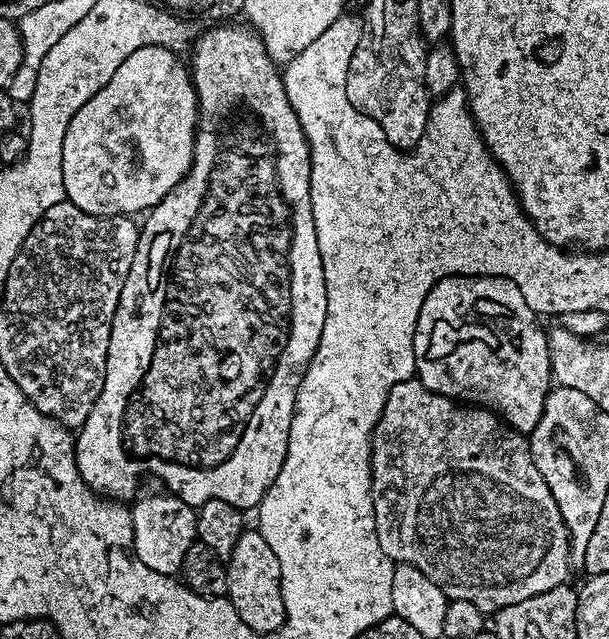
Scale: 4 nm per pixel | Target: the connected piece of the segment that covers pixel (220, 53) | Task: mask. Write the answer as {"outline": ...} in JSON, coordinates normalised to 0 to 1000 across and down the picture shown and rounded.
{"outline":[[[351,39],[346,49],[338,49],[323,56],[317,63],[315,78],[310,81],[309,110],[314,124],[319,125],[319,138],[325,147],[325,203],[319,208],[319,250],[309,264],[309,271],[296,285],[279,297],[278,305],[271,305],[255,324],[248,324],[243,335],[238,338],[240,351],[232,351],[227,363],[227,388],[217,402],[217,421],[210,421],[210,433],[204,440],[204,452],[197,452],[197,471],[194,482],[187,491],[187,501],[181,510],[181,532],[177,534],[177,559],[174,560],[174,588],[171,590],[171,603],[164,621],[158,628],[158,634],[151,634],[151,646],[144,646],[144,653],[135,660],[131,673],[126,676],[122,690],[122,714],[125,715],[125,728],[131,734],[131,746],[154,768],[161,770],[163,776],[179,778],[187,784],[207,784],[207,779],[218,772],[227,762],[227,748],[232,743],[255,743],[263,754],[268,756],[271,767],[278,773],[291,775],[294,781],[312,789],[314,793],[323,797],[333,787],[348,784],[374,784],[374,790],[392,797],[422,795],[429,787],[430,779],[440,772],[440,765],[447,759],[447,753],[453,753],[453,746],[460,740],[460,734],[466,728],[466,715],[473,709],[473,678],[479,665],[479,653],[483,651],[483,635],[489,626],[489,606],[496,601],[496,592],[502,582],[504,571],[512,565],[512,559],[519,552],[519,546],[525,540],[525,521],[532,521],[532,502],[535,501],[535,485],[539,484],[539,465],[535,463],[535,441],[532,440],[532,421],[525,408],[525,383],[519,383],[519,358],[512,346],[512,315],[509,313],[509,230],[502,224],[499,214],[499,202],[489,194],[486,177],[476,167],[473,158],[473,146],[466,139],[466,127],[463,125],[463,113],[458,100],[447,95],[447,89],[433,77],[430,59],[424,56],[422,49],[409,41],[396,39],[397,42],[378,42],[384,39]]]}

